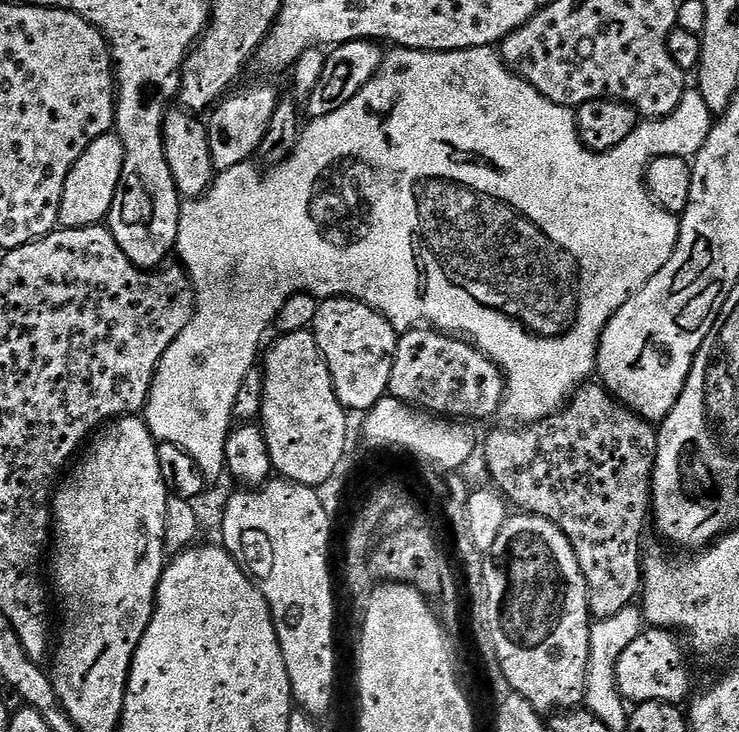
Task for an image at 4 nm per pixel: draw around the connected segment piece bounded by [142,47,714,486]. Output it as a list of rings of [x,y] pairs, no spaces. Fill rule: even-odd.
[[[495,47],[490,48],[467,48],[466,50],[458,50],[457,52],[414,52],[407,48],[396,48],[389,51],[384,57],[384,64],[378,70],[378,74],[372,76],[370,82],[366,82],[366,86],[362,86],[362,90],[358,90],[358,94],[354,94],[354,98],[350,98],[350,102],[346,102],[346,106],[342,106],[338,110],[334,110],[334,114],[326,114],[317,120],[309,119],[303,125],[300,133],[300,141],[296,144],[296,149],[288,155],[288,159],[283,160],[281,164],[269,167],[268,173],[264,177],[260,177],[260,172],[255,168],[255,163],[249,162],[247,164],[239,164],[234,166],[234,170],[226,170],[219,173],[213,179],[212,184],[208,187],[208,191],[202,196],[195,198],[188,198],[180,205],[180,221],[178,222],[178,238],[176,239],[176,247],[174,249],[175,255],[180,255],[179,263],[187,270],[189,279],[192,282],[192,289],[196,292],[196,313],[190,318],[190,322],[182,334],[178,334],[178,338],[170,346],[170,350],[166,350],[166,354],[162,354],[160,364],[156,367],[156,377],[152,383],[152,389],[148,395],[147,405],[142,413],[143,419],[146,421],[149,430],[152,432],[153,438],[161,444],[173,444],[182,450],[186,450],[186,454],[190,454],[190,458],[194,458],[194,462],[198,462],[198,470],[202,470],[204,475],[205,485],[212,486],[220,479],[225,479],[226,469],[224,463],[226,462],[226,438],[228,433],[234,427],[234,417],[232,411],[234,410],[234,398],[238,398],[238,390],[242,386],[242,378],[246,378],[246,374],[250,374],[250,370],[257,363],[258,357],[262,352],[262,344],[260,348],[260,339],[264,336],[264,331],[267,328],[273,327],[278,310],[282,310],[282,306],[292,296],[297,296],[298,293],[304,292],[307,296],[315,296],[317,300],[331,300],[333,296],[347,296],[349,300],[361,300],[363,304],[369,304],[376,312],[381,312],[387,320],[392,321],[393,328],[397,333],[403,334],[410,328],[420,325],[431,326],[441,332],[455,334],[461,338],[467,338],[471,343],[475,344],[489,360],[493,360],[496,365],[500,367],[504,374],[506,381],[506,391],[504,393],[504,403],[502,405],[503,415],[508,415],[512,422],[519,422],[521,425],[532,424],[535,420],[541,420],[547,416],[552,415],[565,403],[566,392],[564,396],[564,384],[560,381],[560,376],[556,372],[589,372],[589,374],[596,371],[596,349],[600,347],[600,335],[604,332],[604,327],[608,324],[608,319],[626,303],[627,300],[635,294],[636,291],[646,282],[650,282],[650,278],[654,278],[654,274],[658,274],[658,270],[662,270],[662,266],[666,266],[666,262],[674,254],[676,243],[680,240],[680,221],[673,213],[667,212],[665,208],[660,208],[652,201],[652,195],[648,193],[648,186],[646,183],[646,173],[648,164],[654,158],[659,156],[682,156],[685,158],[695,157],[697,152],[702,150],[702,146],[706,142],[706,138],[710,134],[714,123],[714,113],[706,106],[706,102],[702,102],[702,94],[698,90],[685,91],[682,102],[678,106],[678,110],[674,110],[672,116],[668,116],[665,120],[655,121],[654,128],[656,128],[656,140],[640,140],[641,138],[633,138],[622,142],[618,146],[614,146],[609,152],[592,152],[580,140],[580,130],[576,126],[576,114],[571,108],[563,108],[554,102],[550,102],[550,98],[546,98],[542,94],[538,94],[538,90],[534,90],[534,86],[530,86],[525,80],[517,76],[512,69],[504,65],[504,59],[499,54]]]

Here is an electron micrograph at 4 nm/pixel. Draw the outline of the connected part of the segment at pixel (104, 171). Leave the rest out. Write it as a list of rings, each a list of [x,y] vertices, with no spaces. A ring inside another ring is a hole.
[[[119,135],[99,136],[90,142],[66,178],[66,186],[62,190],[60,224],[65,228],[89,228],[92,224],[100,224],[108,215],[114,194],[122,186],[123,174],[124,144]]]

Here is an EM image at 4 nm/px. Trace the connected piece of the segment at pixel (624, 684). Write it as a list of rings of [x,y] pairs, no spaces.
[[[648,626],[638,634],[638,638],[634,638],[634,642],[630,642],[630,646],[626,646],[626,650],[622,650],[622,658],[618,658],[616,667],[616,688],[625,701],[633,705],[655,700],[679,705],[680,700],[689,699],[693,691],[692,672],[675,638],[667,628]]]

